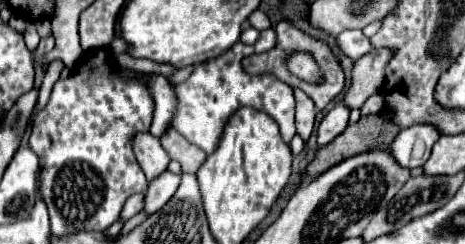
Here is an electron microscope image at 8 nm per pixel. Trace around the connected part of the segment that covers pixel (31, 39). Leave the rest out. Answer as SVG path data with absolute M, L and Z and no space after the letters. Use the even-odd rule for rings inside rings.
M30 24L28 26L23 36L29 51L34 51L34 49L36 49L36 47L38 46L38 43L40 42L41 38L38 35L38 32L36 31L33 24Z

